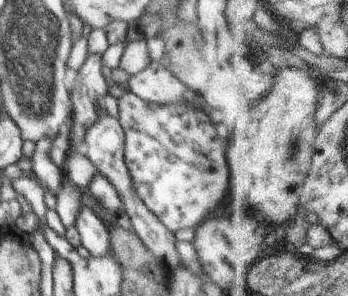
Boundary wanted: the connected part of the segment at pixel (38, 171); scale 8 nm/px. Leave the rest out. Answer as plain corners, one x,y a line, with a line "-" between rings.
44,137
35,143
35,150
31,157
33,172
38,181
56,195
61,188
61,181
64,174
50,158
50,151
53,147
54,137

